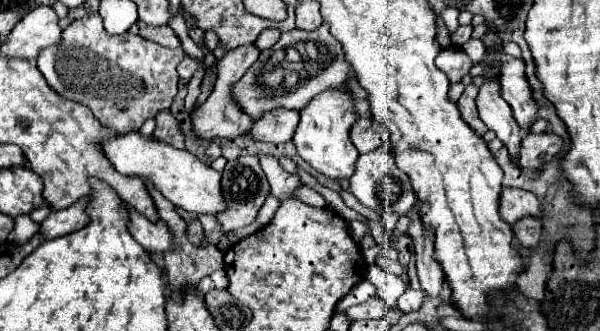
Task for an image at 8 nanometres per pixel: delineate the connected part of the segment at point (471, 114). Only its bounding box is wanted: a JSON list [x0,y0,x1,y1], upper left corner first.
[457,84,487,136]

